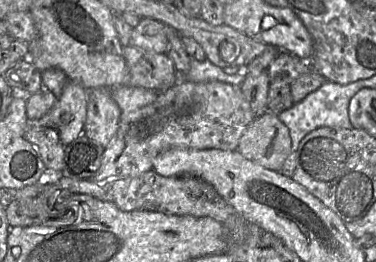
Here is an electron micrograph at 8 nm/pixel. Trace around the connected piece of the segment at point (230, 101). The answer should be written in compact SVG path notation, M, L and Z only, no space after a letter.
M185 80L158 93L158 97L153 103L128 113L126 116L121 116L118 130L105 148L101 166L93 176L93 180L134 177L150 171L154 159L161 152L174 147L235 151L244 131L256 118L244 98L240 86L219 81L197 83Z

